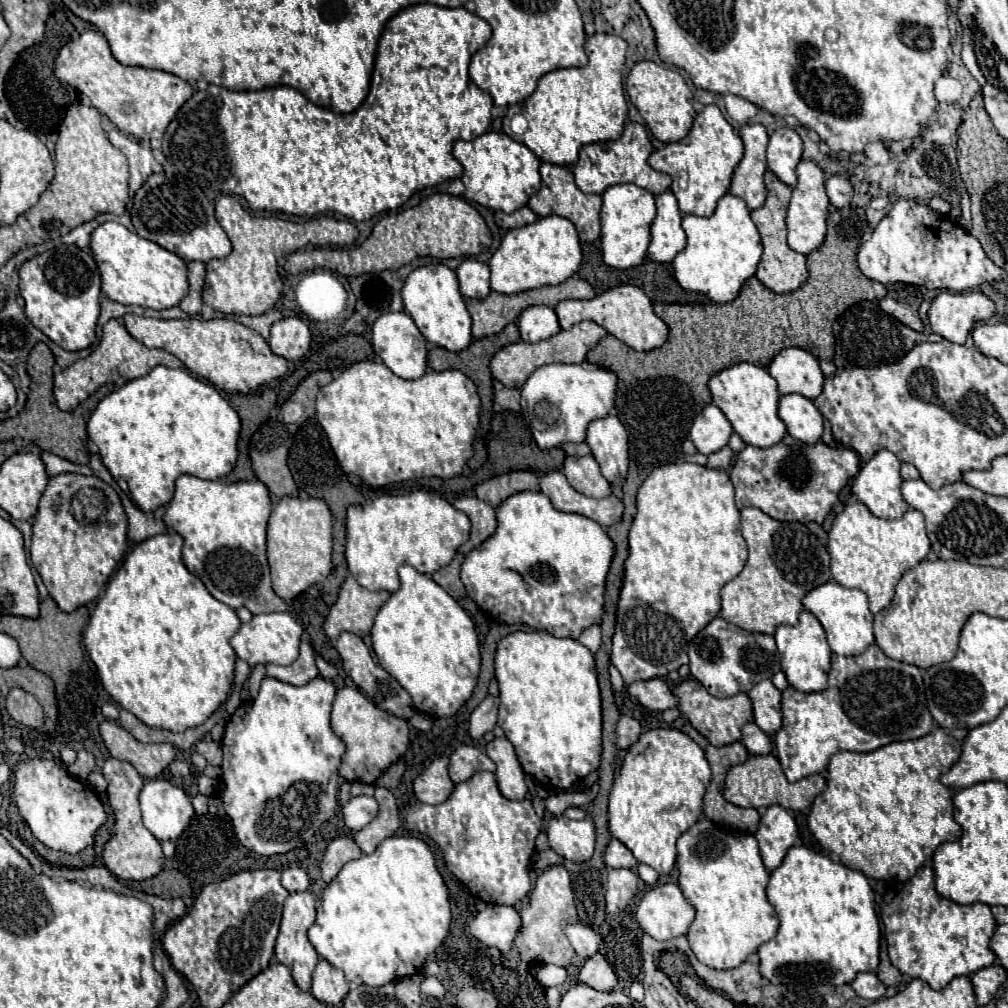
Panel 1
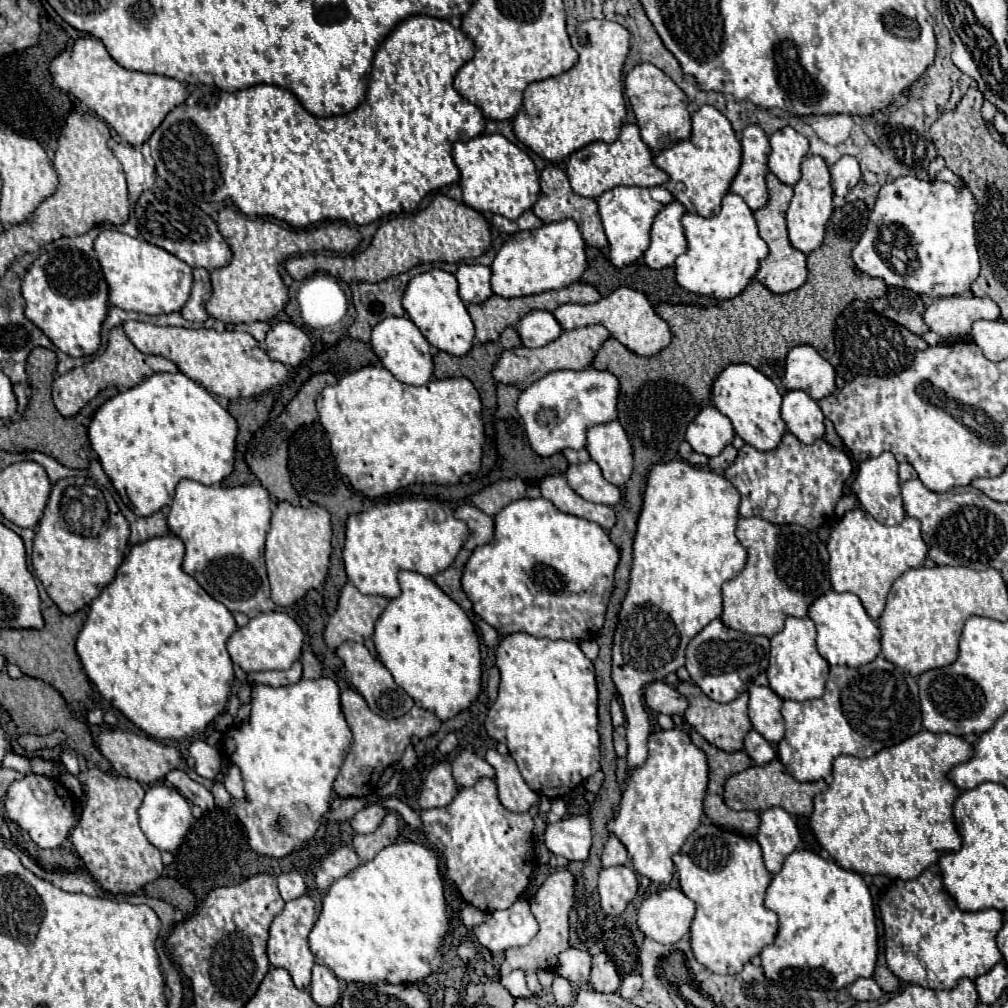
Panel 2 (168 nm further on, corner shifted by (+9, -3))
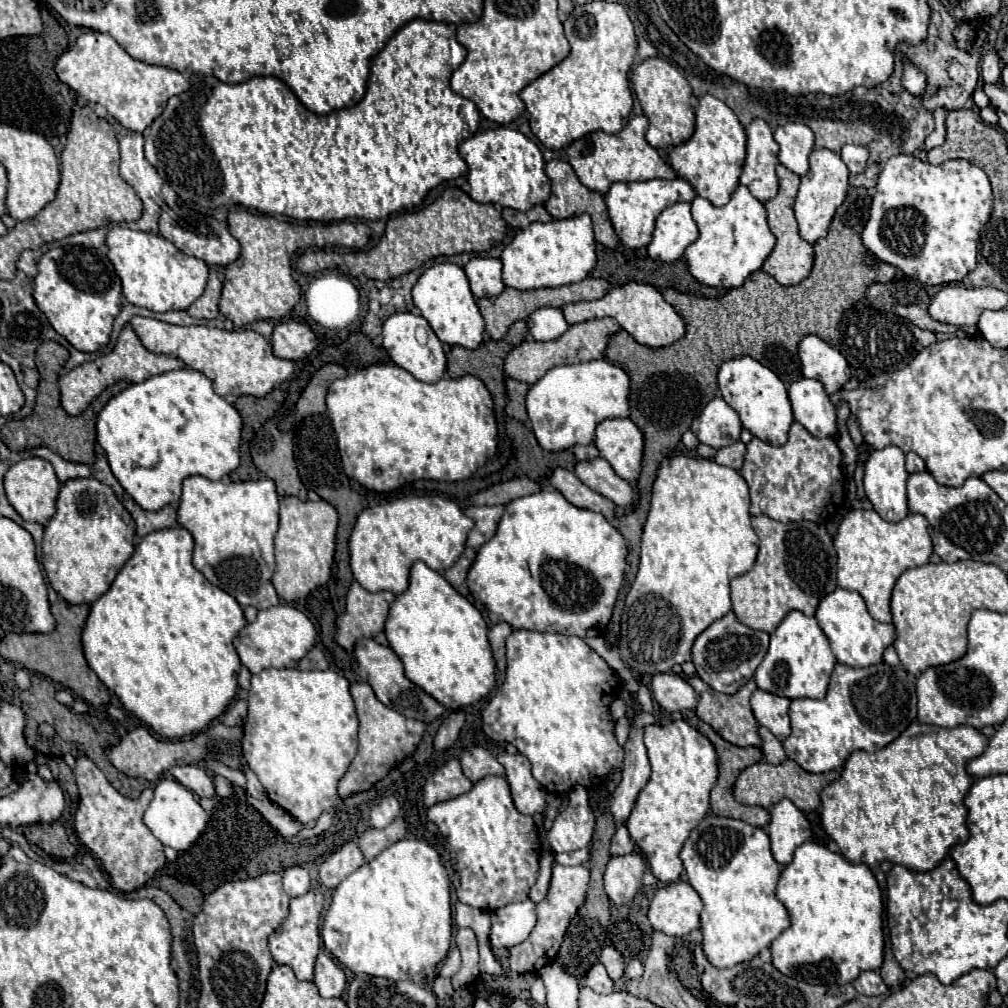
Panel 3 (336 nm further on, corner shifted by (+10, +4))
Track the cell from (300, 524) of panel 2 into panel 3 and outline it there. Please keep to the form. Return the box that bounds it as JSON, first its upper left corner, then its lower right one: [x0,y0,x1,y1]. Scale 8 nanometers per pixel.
[273,496,337,602]

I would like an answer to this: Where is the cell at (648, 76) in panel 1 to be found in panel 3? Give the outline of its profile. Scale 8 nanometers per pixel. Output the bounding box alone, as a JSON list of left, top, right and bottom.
[631,58,695,148]

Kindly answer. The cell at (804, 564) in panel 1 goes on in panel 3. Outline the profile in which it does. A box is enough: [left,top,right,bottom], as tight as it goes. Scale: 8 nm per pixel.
[731,514,837,634]

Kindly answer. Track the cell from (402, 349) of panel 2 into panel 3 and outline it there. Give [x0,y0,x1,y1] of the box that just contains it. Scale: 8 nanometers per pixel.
[383,312,447,382]

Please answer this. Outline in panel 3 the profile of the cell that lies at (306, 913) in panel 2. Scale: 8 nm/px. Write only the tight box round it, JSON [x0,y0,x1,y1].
[269,890,325,980]

